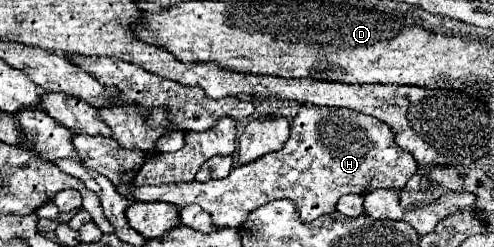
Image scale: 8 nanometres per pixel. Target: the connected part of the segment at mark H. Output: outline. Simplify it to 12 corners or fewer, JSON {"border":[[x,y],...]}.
{"border":[[302,105],[280,151],[206,183],[130,187],[240,227],[274,199],[304,223],[342,195],[404,187],[390,127]]}

